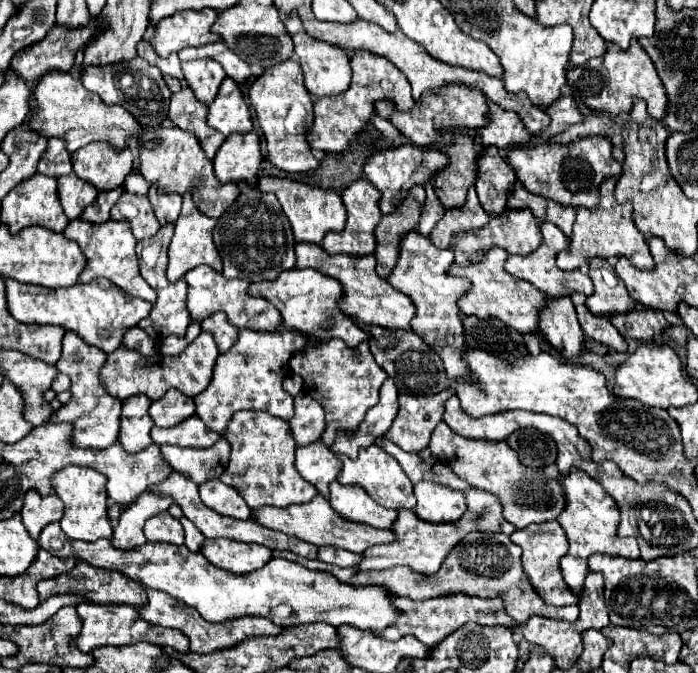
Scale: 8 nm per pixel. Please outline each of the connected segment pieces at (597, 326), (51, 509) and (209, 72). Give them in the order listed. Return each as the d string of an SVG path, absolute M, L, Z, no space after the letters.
M573 292L571 294L571 302L575 304L575 310L577 310L577 316L579 316L579 324L585 332L585 336L597 340L597 342L603 342L619 352L625 352L627 350L627 344L623 340L623 336L617 332L617 328L609 322L609 318L597 318L597 314L591 314L589 308L585 306L585 294L579 294L579 292Z
M31 490L25 496L25 504L23 504L21 516L23 516L23 524L29 530L31 538L37 540L41 530L47 524L61 520L63 502L61 502L61 498L57 498L57 494L49 494L49 496L43 498L35 490Z
M213 60L183 62L181 70L183 70L185 82L193 90L195 98L201 100L203 104L211 104L225 78L225 70L221 70L221 66L217 66L217 62L213 62Z

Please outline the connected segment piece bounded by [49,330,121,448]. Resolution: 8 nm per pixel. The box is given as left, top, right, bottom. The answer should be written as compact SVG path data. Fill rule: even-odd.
M67 330L63 338L63 354L55 364L59 372L71 378L71 400L53 412L49 422L69 422L73 426L71 442L77 448L109 448L117 442L119 434L119 416L121 416L121 400L111 396L99 380L99 370L105 364L107 356L97 346L89 346L77 332Z

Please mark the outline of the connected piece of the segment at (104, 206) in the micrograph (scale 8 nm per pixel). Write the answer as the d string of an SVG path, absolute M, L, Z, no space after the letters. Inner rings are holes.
M123 188L101 192L101 194L95 198L95 202L85 208L85 212L81 214L81 218L87 220L87 222L93 222L93 224L107 222L107 220L109 220L109 210L111 210L113 204L121 198L121 194L123 194Z

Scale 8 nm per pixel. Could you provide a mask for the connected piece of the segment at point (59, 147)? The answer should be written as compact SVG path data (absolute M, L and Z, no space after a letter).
M61 138L47 140L47 150L41 154L37 172L51 176L51 178L59 178L59 176L73 172L71 170L71 154L65 150L65 142Z

